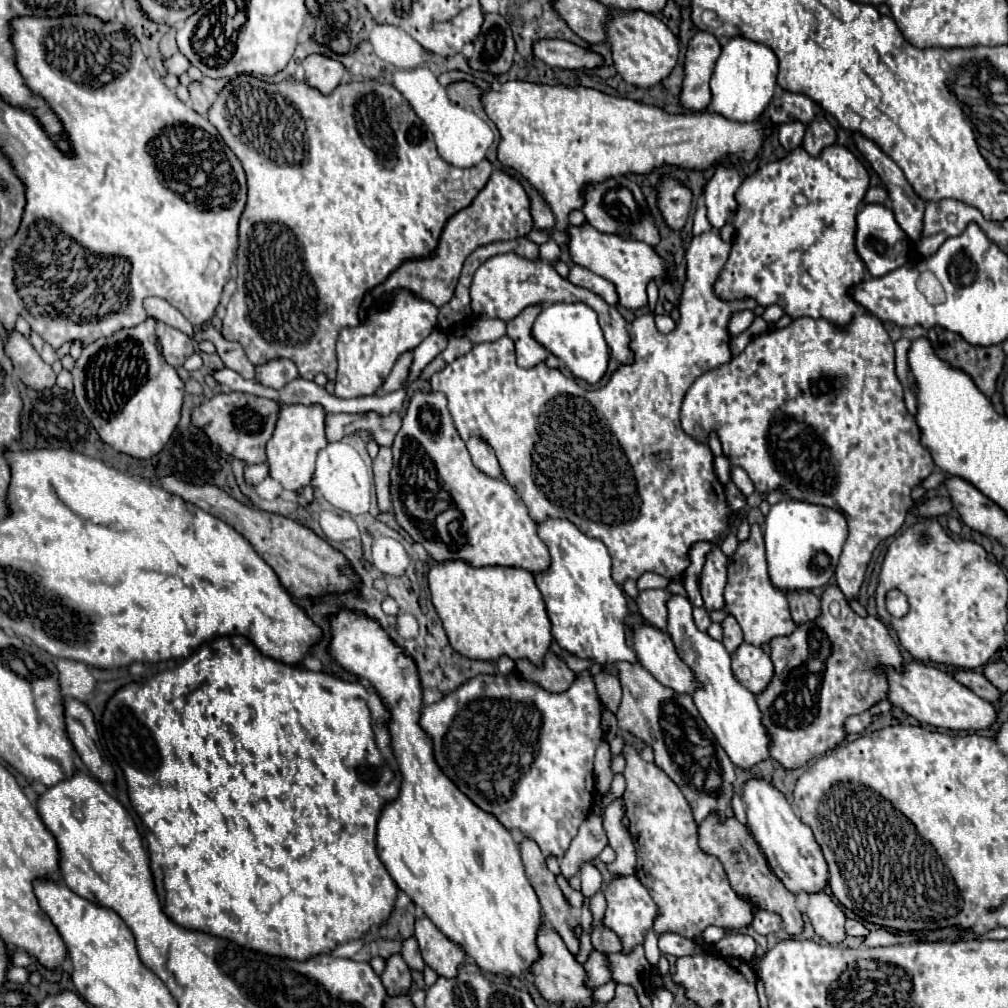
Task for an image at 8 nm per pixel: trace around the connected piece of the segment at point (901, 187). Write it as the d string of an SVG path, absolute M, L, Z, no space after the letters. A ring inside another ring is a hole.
M859 132L853 134L853 142L855 142L857 150L863 154L863 158L871 164L871 168L879 174L879 178L889 194L891 210L893 210L895 220L901 226L901 230L911 240L919 240L925 202L913 192L911 184L903 176L903 170L875 142L861 136Z

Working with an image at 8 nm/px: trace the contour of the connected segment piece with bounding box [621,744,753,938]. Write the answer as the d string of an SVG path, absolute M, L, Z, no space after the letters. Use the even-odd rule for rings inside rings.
M625 744L621 754L627 762L623 772L627 782L623 802L629 818L629 834L637 850L637 878L643 882L643 886L649 890L649 896L659 906L659 916L655 920L653 930L657 934L675 932L685 938L697 938L711 924L723 926L727 930L739 930L749 926L753 920L749 904L731 888L723 864L715 856L709 856L699 848L697 824L681 790L653 762L645 762L631 744Z

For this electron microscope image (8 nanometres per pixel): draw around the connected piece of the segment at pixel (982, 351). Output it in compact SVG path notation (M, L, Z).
M939 330L937 342L933 344L935 354L945 360L949 366L963 370L975 382L975 386L985 394L991 396L995 392L997 376L1003 370L1005 354L1001 346L971 346L959 334Z

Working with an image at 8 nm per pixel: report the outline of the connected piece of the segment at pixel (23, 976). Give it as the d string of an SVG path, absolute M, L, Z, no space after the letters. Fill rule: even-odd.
M13 966L13 968L7 970L7 980L13 982L13 984L25 984L27 982L27 974L29 972L25 968L15 968Z

